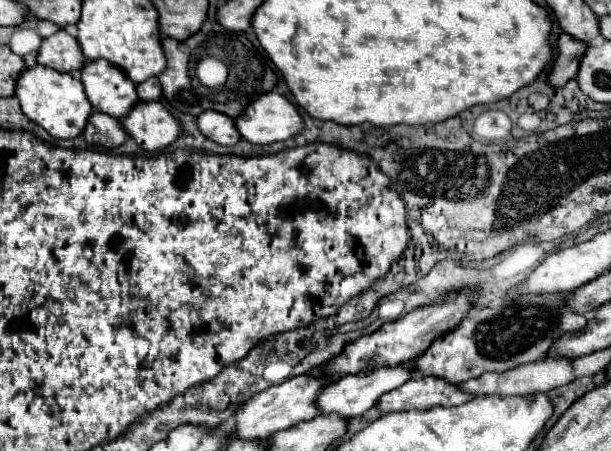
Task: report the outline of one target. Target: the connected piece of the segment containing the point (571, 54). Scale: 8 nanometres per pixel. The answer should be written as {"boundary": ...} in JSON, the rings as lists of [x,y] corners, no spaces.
{"boundary":[[[562,33],[558,39],[558,51],[560,53],[558,53],[554,69],[548,77],[550,85],[560,87],[560,85],[568,83],[570,79],[574,79],[578,75],[580,61],[582,61],[586,49],[588,49],[588,43],[574,39],[574,37],[568,37],[568,33]]]}

